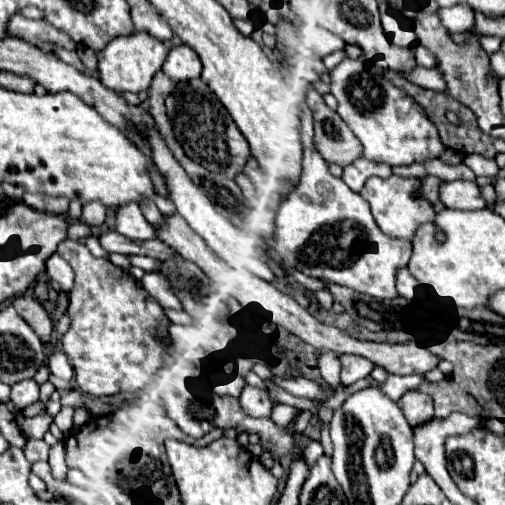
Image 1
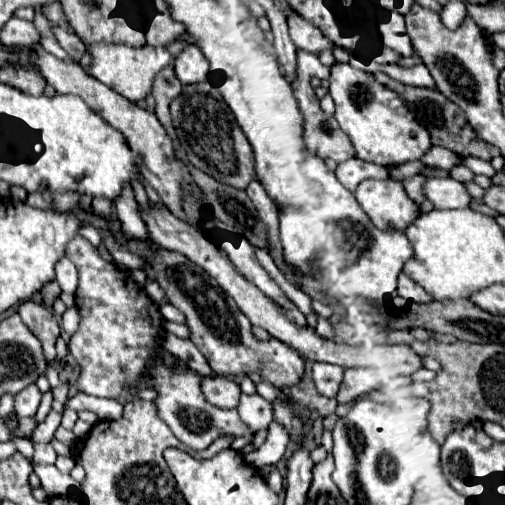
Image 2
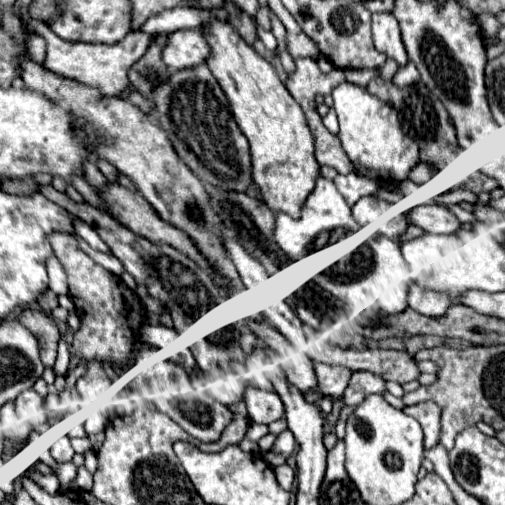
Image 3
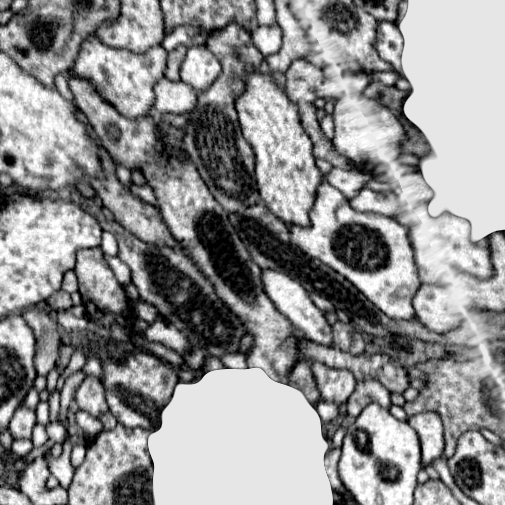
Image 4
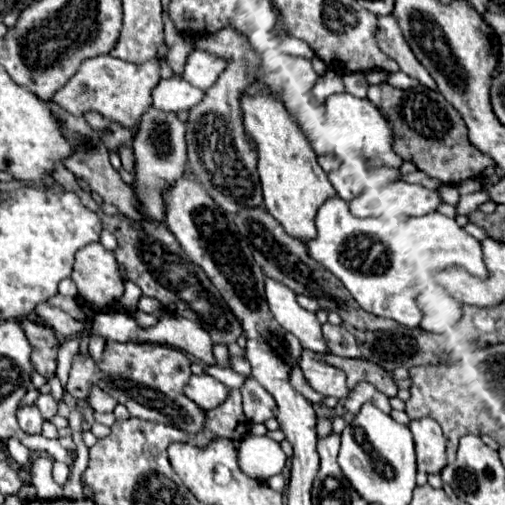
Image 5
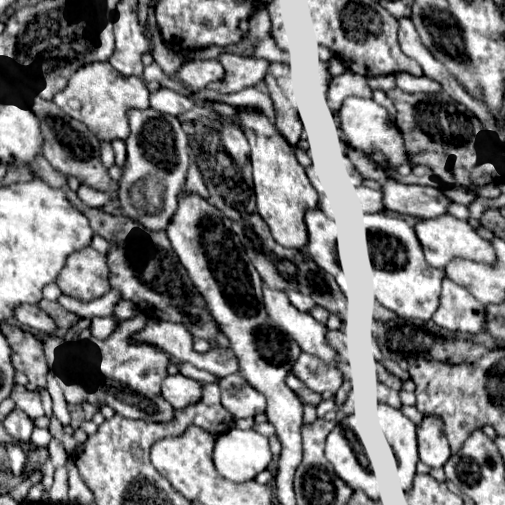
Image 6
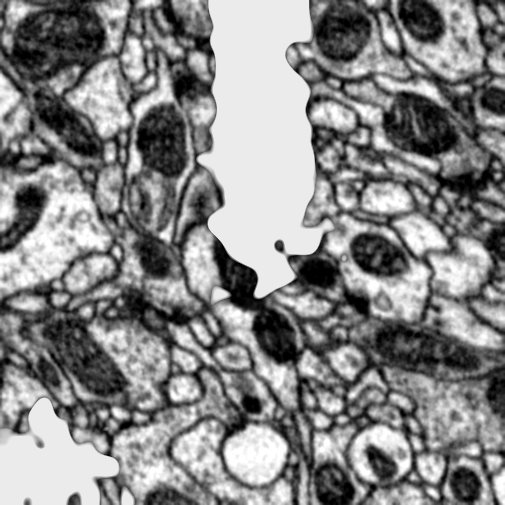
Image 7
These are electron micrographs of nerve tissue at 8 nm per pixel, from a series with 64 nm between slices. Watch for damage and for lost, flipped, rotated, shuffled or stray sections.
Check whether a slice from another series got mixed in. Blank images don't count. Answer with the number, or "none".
none

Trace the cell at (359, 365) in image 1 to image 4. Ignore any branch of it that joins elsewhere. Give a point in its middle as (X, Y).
(365, 393)

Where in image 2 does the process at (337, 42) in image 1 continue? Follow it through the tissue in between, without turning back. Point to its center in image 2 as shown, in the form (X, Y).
(305, 35)

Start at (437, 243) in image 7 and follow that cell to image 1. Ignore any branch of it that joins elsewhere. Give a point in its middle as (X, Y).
(481, 256)

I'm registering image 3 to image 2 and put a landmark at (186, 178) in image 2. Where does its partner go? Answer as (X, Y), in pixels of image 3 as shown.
(174, 169)

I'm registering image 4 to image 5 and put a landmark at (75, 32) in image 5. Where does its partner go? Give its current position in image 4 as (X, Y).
(77, 20)

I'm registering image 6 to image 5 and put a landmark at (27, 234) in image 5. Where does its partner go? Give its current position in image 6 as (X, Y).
(12, 236)

